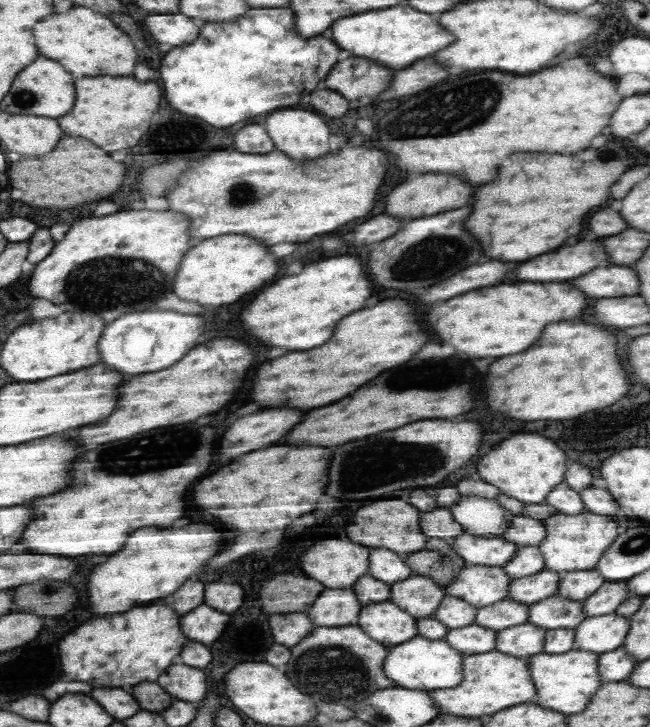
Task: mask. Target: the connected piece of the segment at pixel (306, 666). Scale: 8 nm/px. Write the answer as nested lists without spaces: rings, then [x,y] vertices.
[[[358,626],[314,628],[314,632],[310,632],[310,636],[290,652],[286,672],[298,680],[298,688],[302,688],[302,692],[314,694],[316,700],[351,707],[378,689],[396,686],[382,670],[382,662],[389,656],[388,648],[366,636]]]

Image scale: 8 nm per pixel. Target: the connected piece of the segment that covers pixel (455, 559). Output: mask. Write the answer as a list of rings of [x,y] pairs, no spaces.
[[[429,538],[422,552],[405,555],[406,562],[416,575],[430,576],[442,586],[454,582],[467,562],[458,556],[452,544],[440,538]]]

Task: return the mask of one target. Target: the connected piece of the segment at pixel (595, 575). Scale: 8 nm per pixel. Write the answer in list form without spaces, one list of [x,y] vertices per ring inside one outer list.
[[[595,568],[592,570],[573,570],[572,572],[561,572],[561,588],[557,595],[578,600],[586,600],[604,584],[606,578]]]

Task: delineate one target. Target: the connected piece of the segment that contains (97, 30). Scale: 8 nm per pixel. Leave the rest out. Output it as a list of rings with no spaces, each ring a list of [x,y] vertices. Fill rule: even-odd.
[[[74,6],[68,14],[52,14],[34,26],[36,48],[42,56],[66,64],[74,76],[130,76],[136,66],[136,48],[132,40],[114,26],[104,14],[84,6]]]

